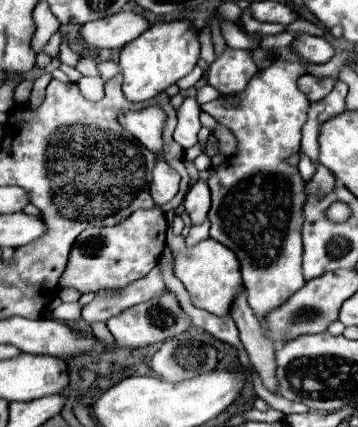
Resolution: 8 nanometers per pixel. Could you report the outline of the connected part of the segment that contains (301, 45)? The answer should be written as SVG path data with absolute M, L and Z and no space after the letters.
M300 35L292 43L292 47L302 61L310 63L328 63L336 53L334 47L324 37L314 37L314 35Z

